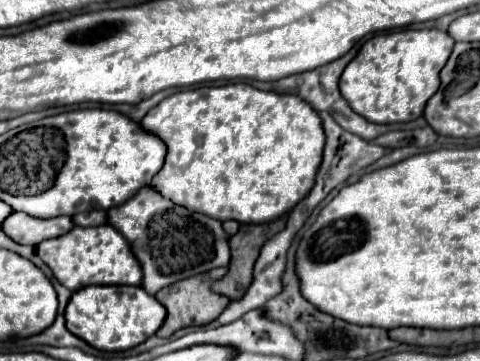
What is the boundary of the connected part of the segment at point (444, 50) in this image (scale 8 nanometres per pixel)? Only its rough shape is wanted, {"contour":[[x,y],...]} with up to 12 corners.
{"contour":[[443,30],[367,40],[339,88],[375,124],[411,122],[439,88]]}

